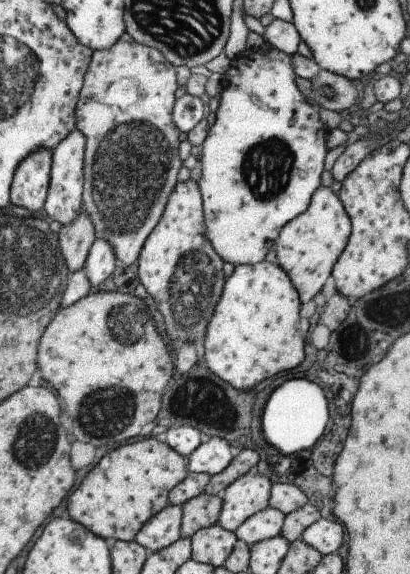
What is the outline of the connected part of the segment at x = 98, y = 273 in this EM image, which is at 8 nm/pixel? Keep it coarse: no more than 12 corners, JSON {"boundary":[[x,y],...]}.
{"boundary":[[93,239],[83,263],[90,291],[114,271],[112,246]]}

